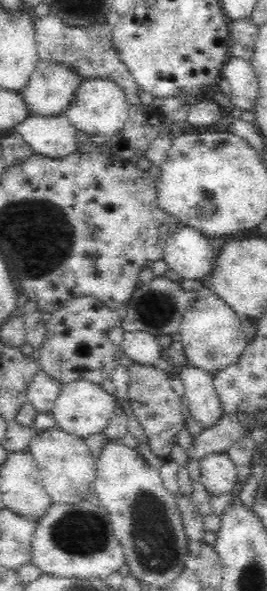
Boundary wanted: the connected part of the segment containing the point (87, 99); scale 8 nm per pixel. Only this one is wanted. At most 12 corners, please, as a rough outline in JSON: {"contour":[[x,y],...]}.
{"contour":[[86,78],[64,114],[94,135],[116,134],[129,102],[115,81]]}

